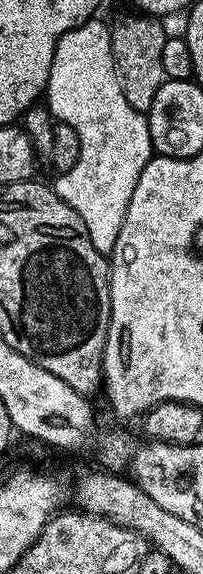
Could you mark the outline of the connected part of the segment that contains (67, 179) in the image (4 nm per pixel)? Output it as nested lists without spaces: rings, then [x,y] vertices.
[[[100,16],[89,18],[81,26],[72,26],[70,32],[56,41],[54,60],[48,66],[47,97],[46,105],[53,119],[70,124],[70,128],[78,132],[80,145],[78,164],[55,179],[56,195],[74,208],[78,216],[82,216],[82,224],[86,224],[86,232],[90,232],[90,244],[94,244],[100,254],[111,255],[122,228],[122,220],[126,220],[130,196],[134,196],[134,184],[138,184],[138,176],[142,176],[142,168],[146,168],[154,151],[147,117],[141,111],[130,108],[126,96],[122,96],[122,84],[116,75],[112,51],[112,26],[104,23]]]

